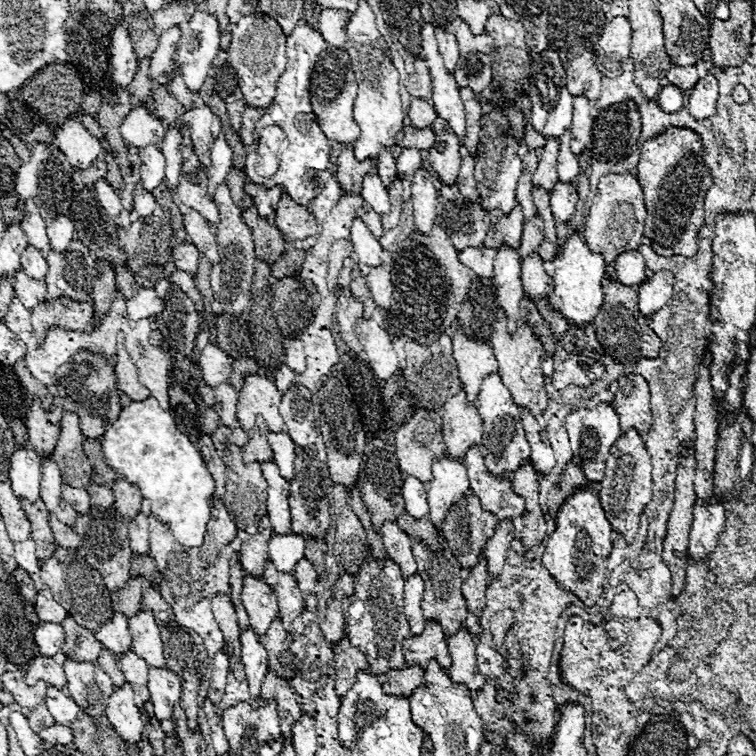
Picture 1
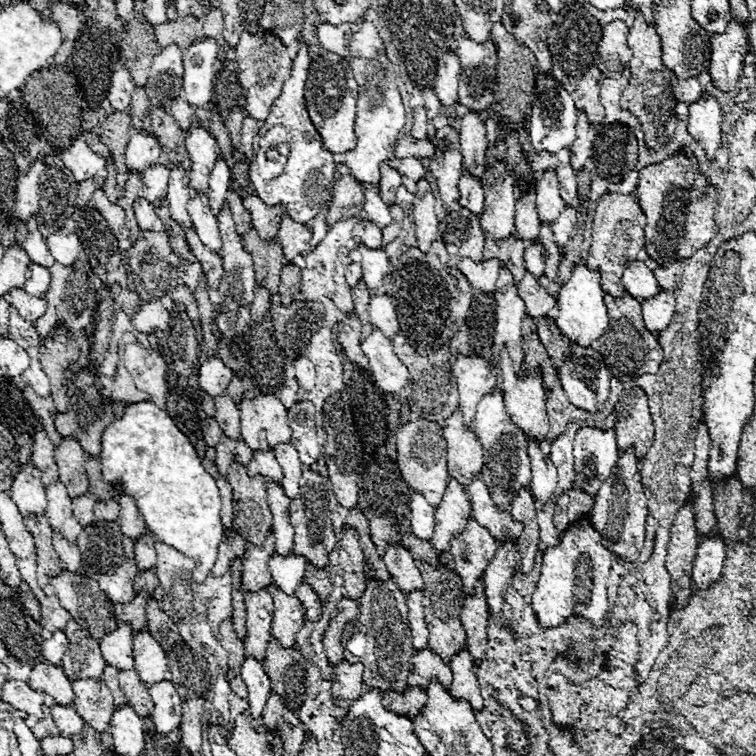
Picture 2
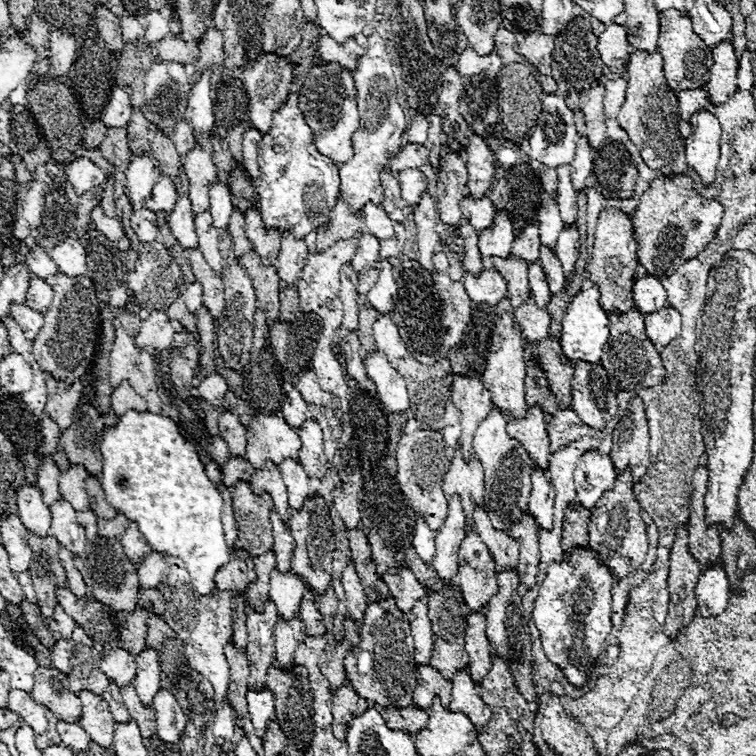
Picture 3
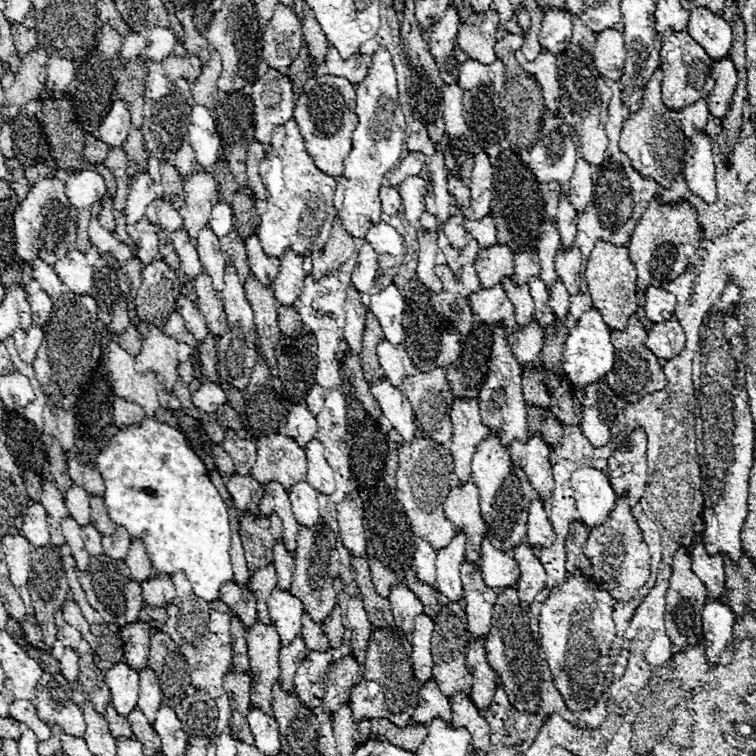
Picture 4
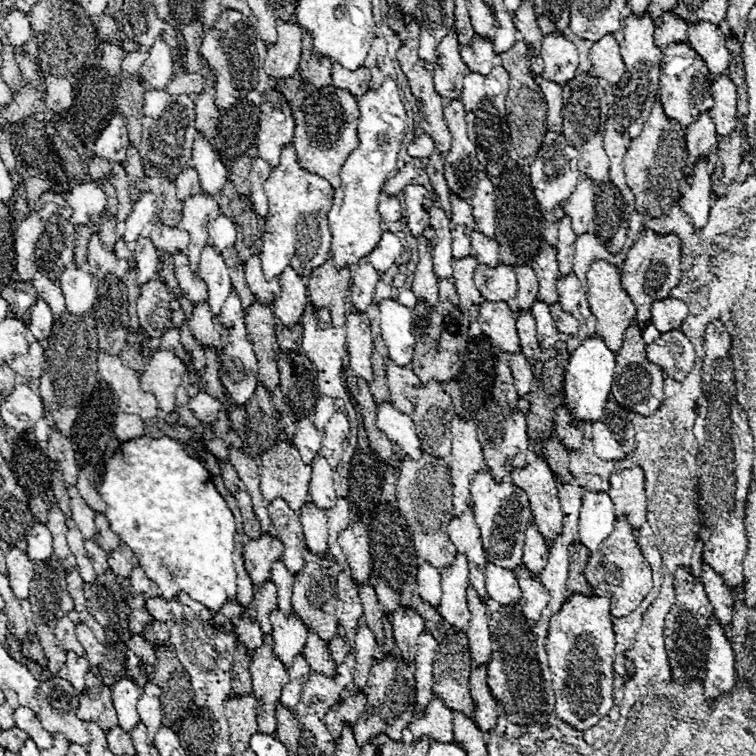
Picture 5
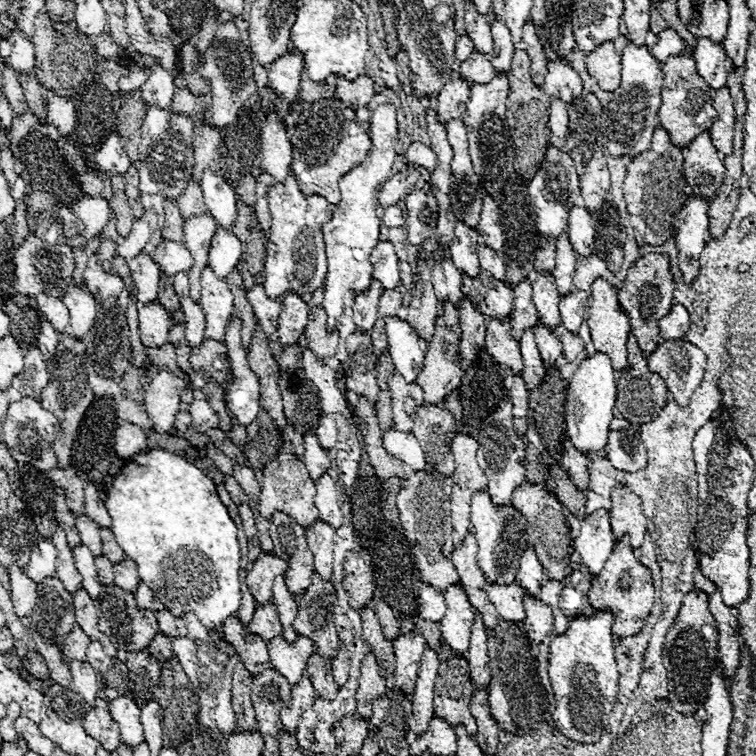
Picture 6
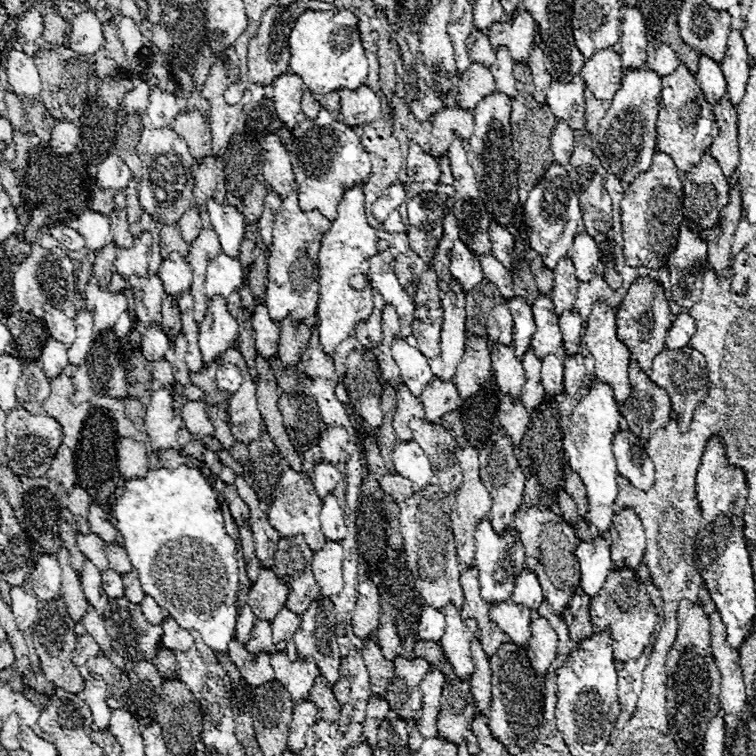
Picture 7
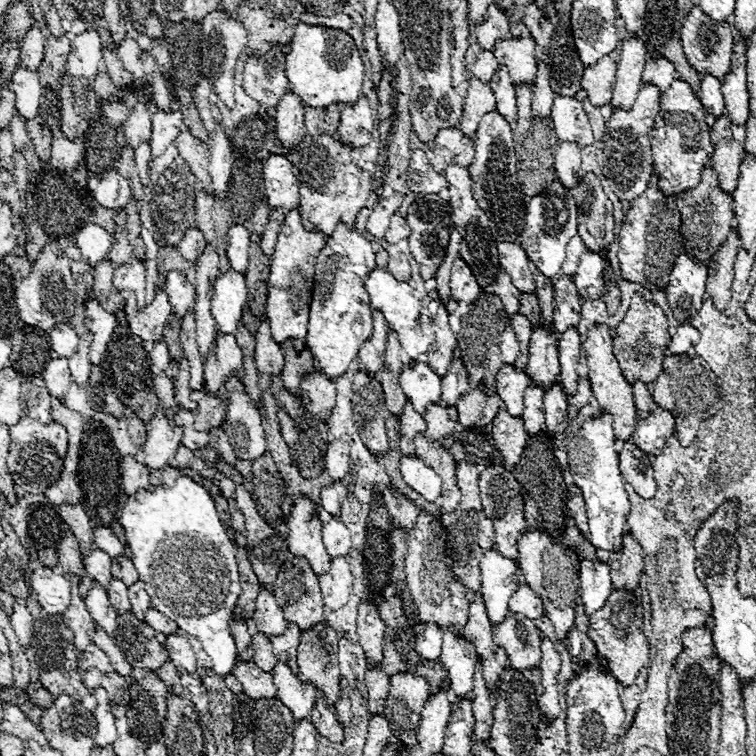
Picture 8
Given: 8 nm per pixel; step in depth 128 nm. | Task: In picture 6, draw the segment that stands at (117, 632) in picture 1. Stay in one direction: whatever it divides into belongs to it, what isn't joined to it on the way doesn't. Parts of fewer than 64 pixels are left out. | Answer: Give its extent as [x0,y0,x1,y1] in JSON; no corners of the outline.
[110,696,144,748]

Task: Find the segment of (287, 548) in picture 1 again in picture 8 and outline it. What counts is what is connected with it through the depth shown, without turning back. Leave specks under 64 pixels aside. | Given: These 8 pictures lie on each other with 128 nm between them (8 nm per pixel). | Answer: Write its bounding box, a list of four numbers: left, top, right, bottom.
[272,662,316,720]

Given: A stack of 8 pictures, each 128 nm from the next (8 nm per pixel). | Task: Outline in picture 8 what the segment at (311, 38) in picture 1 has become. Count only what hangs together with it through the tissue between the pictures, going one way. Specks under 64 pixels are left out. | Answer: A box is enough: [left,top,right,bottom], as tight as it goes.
[266,210,330,352]

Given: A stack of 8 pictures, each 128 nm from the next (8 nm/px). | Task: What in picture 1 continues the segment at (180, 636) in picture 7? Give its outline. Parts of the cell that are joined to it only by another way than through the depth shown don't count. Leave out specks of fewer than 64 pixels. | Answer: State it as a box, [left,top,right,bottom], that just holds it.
[128,510,148,554]

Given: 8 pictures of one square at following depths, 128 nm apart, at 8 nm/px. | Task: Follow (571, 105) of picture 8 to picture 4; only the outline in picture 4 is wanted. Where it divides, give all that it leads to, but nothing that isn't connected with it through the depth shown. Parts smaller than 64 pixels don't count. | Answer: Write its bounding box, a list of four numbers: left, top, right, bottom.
[540,8,572,54]

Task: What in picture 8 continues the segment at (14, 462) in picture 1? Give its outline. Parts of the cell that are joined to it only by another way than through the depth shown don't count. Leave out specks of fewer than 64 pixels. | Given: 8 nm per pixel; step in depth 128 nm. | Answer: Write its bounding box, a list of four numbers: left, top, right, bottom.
[30,566,70,614]

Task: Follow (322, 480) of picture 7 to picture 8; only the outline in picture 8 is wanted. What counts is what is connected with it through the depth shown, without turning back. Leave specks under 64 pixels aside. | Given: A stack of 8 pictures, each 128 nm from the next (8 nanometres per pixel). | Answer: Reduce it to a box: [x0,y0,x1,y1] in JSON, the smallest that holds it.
[320,482,348,516]

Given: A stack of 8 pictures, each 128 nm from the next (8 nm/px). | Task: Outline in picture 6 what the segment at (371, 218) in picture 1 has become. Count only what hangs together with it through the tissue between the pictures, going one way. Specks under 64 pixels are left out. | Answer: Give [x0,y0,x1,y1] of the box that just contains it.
[352,278,382,332]

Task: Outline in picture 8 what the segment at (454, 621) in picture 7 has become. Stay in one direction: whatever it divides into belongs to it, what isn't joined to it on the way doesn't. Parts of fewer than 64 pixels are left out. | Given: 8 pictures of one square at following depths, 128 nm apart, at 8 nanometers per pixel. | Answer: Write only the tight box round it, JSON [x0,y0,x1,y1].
[440,628,478,698]

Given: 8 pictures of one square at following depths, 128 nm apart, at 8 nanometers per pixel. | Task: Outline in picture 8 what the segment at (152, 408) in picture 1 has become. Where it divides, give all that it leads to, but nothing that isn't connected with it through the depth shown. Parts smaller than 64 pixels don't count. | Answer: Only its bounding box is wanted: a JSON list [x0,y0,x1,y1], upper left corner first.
[118,476,240,674]

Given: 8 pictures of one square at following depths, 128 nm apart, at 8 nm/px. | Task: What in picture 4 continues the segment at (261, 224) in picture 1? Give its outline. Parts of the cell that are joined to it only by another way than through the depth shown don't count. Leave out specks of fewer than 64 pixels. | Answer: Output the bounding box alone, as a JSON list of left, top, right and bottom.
[244,272,282,366]

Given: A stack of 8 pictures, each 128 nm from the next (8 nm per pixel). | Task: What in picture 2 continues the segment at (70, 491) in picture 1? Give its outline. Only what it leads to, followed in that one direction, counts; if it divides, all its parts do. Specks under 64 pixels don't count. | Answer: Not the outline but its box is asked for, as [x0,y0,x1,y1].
[72,494,94,526]

